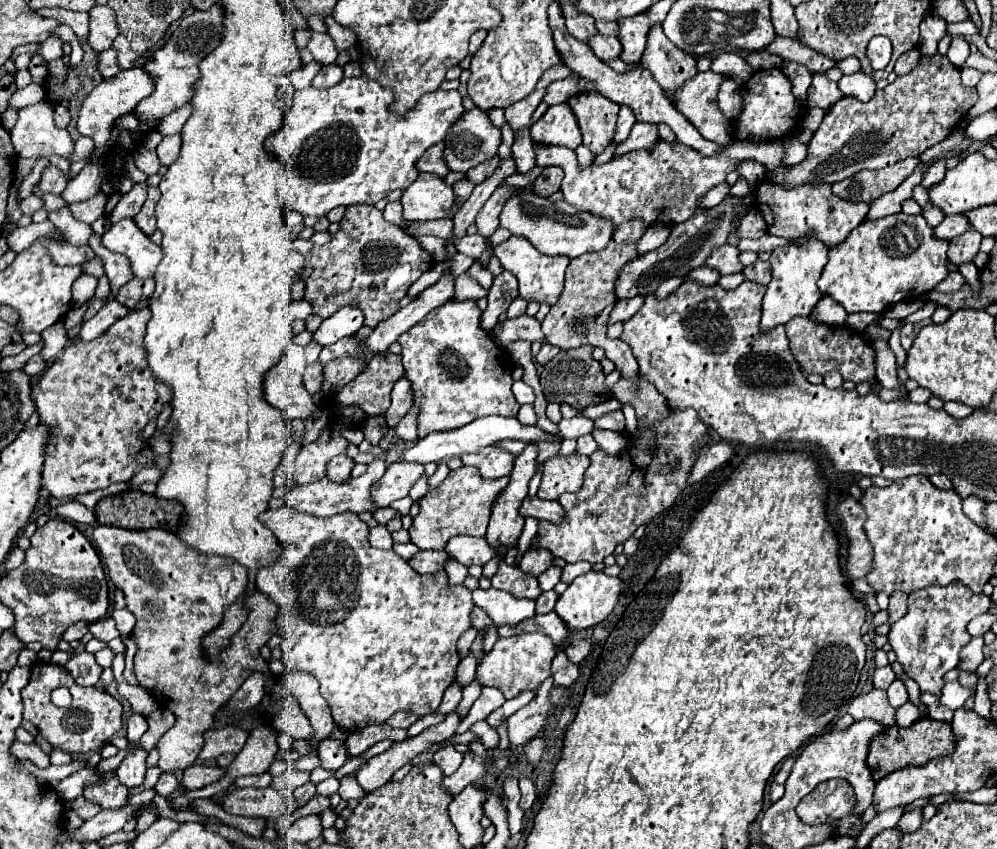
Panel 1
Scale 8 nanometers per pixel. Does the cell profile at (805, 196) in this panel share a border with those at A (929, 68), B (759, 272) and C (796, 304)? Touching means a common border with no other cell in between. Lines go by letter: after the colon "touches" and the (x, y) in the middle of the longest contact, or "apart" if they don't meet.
A: touches (796, 186)
B: apart
C: touches (817, 238)

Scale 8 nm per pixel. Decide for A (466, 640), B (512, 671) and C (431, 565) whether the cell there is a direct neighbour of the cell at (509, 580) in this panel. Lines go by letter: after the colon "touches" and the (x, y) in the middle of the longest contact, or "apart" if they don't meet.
A: apart
B: apart
C: apart

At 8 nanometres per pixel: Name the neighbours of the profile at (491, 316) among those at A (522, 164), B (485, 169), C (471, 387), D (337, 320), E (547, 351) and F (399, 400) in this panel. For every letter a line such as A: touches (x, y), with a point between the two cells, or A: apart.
A: apart
B: apart
C: touches (481, 325)
D: apart
E: apart
F: apart

